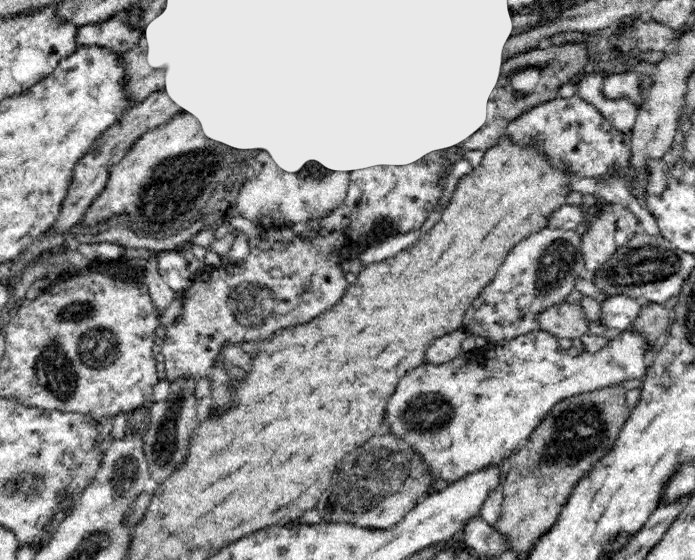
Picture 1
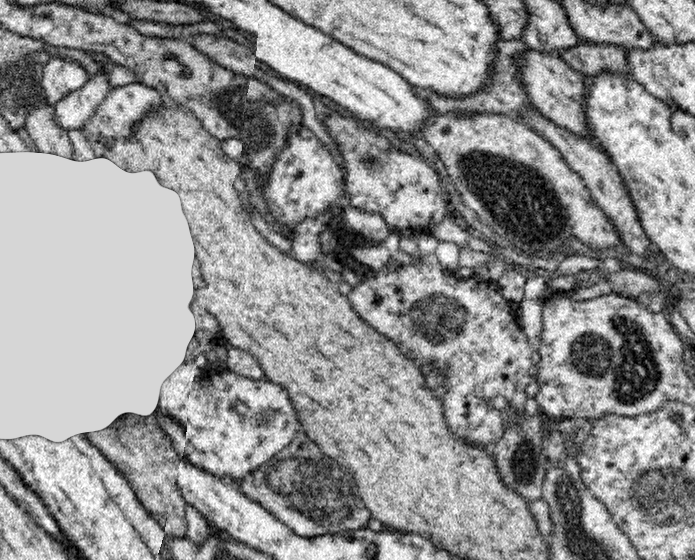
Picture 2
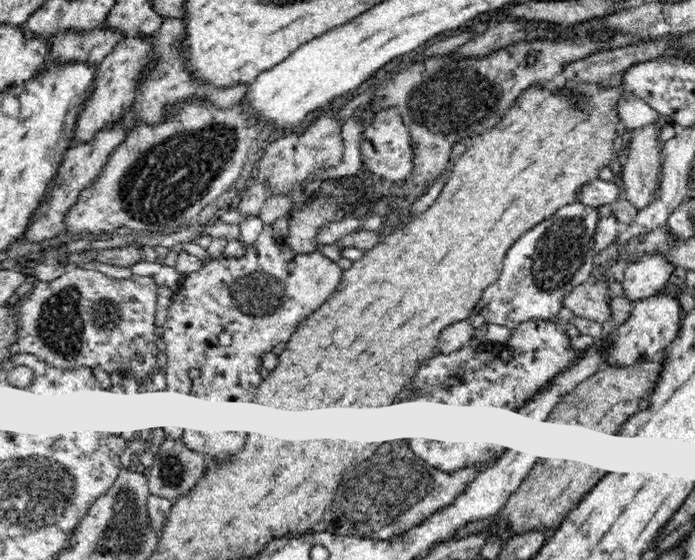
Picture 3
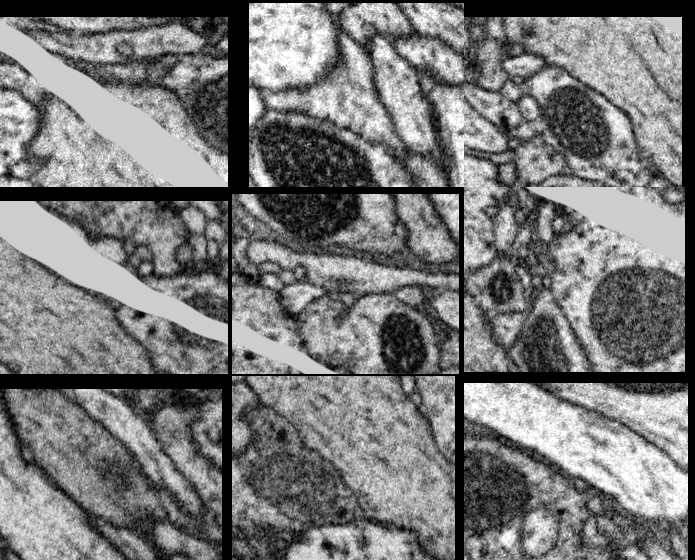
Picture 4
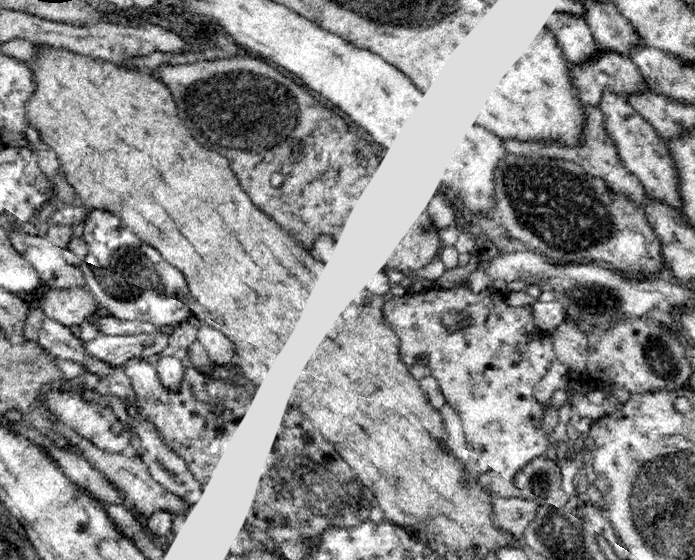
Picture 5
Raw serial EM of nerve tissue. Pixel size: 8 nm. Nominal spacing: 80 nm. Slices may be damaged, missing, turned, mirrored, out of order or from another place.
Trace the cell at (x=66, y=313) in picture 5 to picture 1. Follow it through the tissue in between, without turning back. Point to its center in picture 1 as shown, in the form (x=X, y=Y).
(x=567, y=321)

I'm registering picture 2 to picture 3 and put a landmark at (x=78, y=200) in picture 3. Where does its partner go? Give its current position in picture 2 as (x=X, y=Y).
(x=614, y=221)

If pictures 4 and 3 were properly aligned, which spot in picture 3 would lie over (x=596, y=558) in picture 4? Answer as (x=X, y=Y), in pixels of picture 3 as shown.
(x=334, y=176)

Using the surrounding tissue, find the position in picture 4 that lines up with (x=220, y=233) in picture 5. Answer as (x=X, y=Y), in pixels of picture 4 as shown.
(x=670, y=81)

